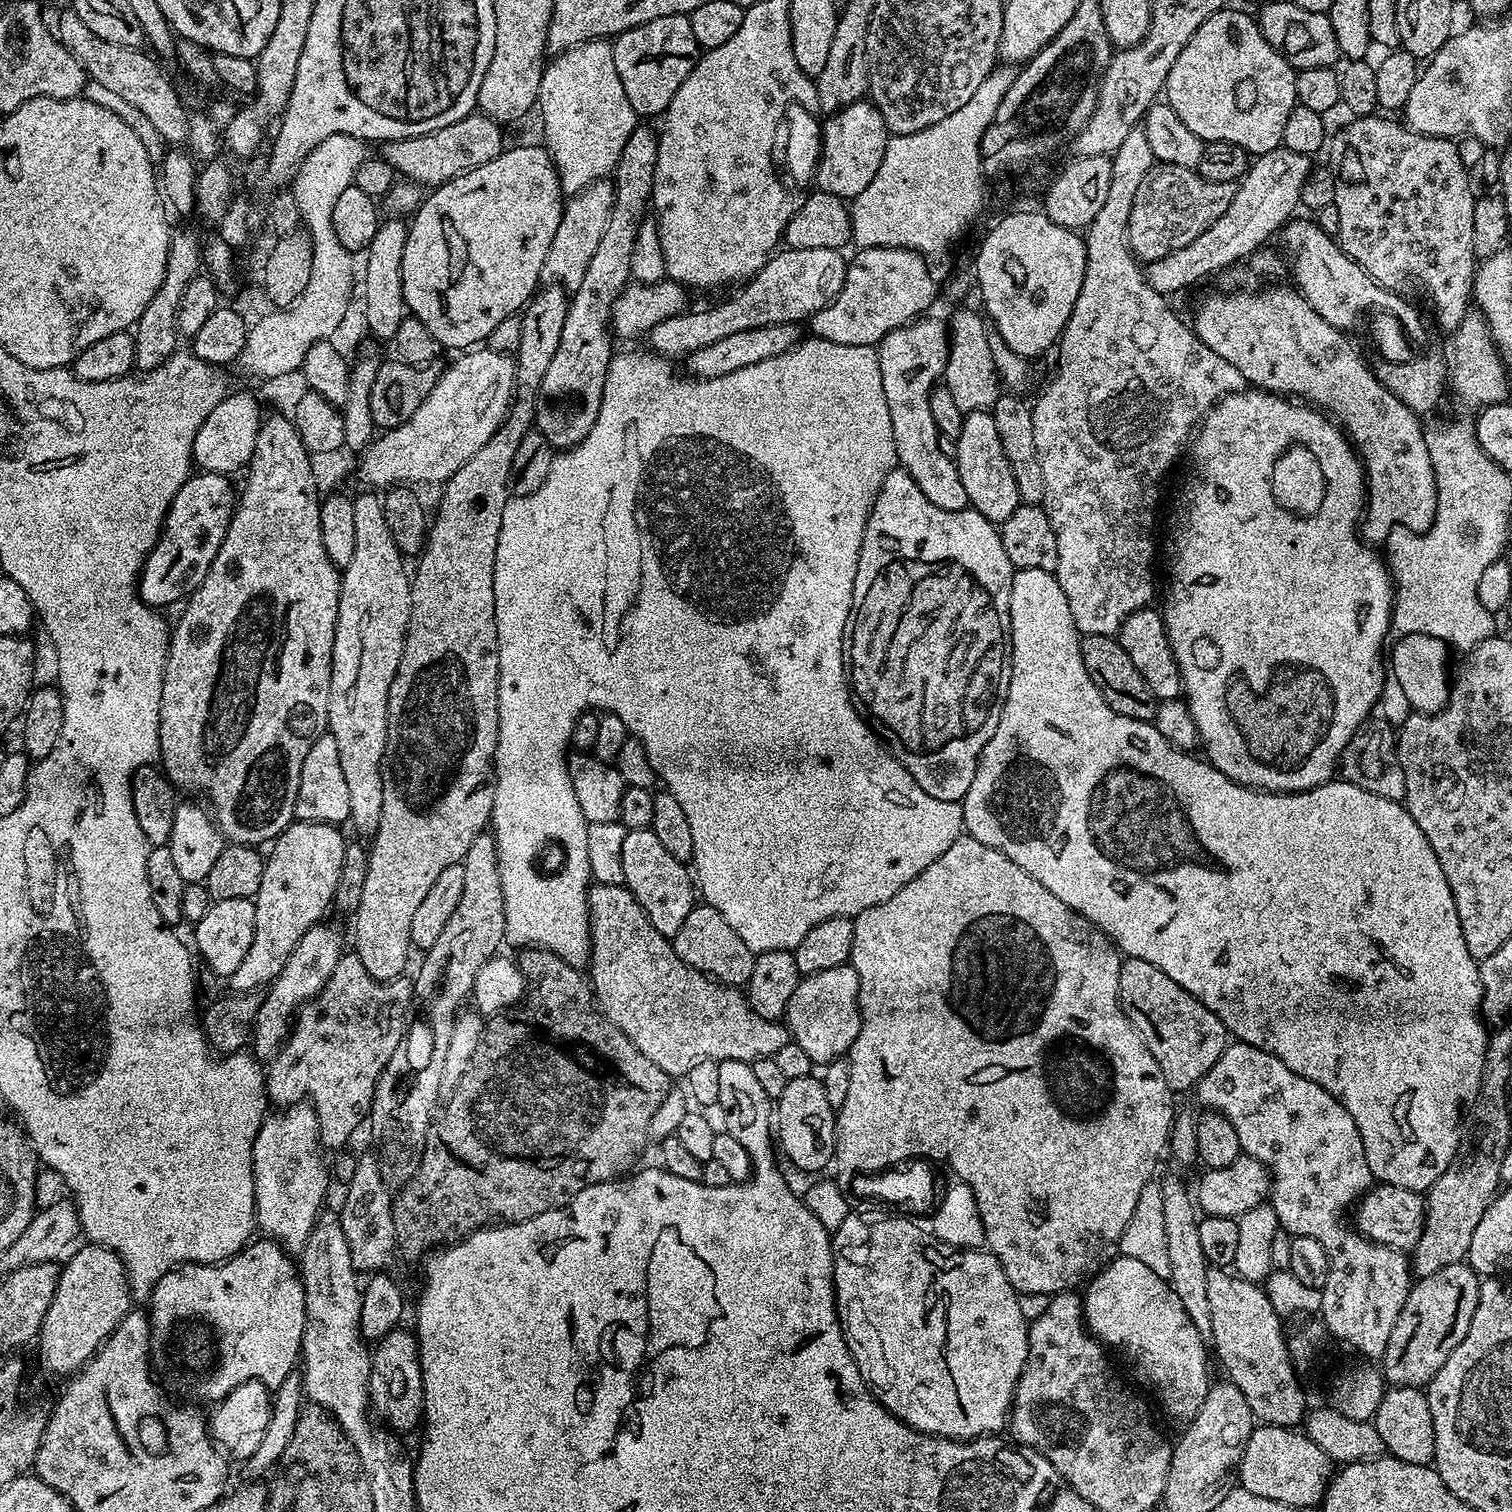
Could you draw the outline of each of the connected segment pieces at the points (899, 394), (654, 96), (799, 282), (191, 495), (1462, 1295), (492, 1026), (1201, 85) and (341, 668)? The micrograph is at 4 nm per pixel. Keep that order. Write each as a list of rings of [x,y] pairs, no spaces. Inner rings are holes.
[[[917,318],[886,333],[878,344],[880,354],[880,391],[886,398],[888,421],[894,426],[894,446],[899,467],[914,478],[918,490],[942,506],[942,510],[962,510],[969,507],[962,478],[958,478],[958,466],[951,455],[944,453],[942,437],[934,426],[930,414],[930,394],[943,377],[948,361],[950,333],[947,323],[940,320]]]
[[[682,15],[654,18],[621,32],[612,44],[612,53],[614,70],[618,70],[618,78],[622,78],[622,90],[626,90],[626,98],[630,106],[634,106],[637,117],[644,118],[659,117],[668,109],[674,94],[678,94],[678,86],[682,86],[690,70],[694,70],[702,49],[694,38],[694,30],[690,30],[688,16]]]
[[[826,247],[825,249],[784,248],[769,256],[768,261],[756,271],[755,276],[747,281],[729,300],[716,304],[713,308],[704,308],[701,312],[681,310],[674,318],[666,318],[666,322],[658,322],[652,331],[647,333],[651,351],[665,358],[686,358],[694,350],[702,346],[710,346],[730,334],[738,334],[741,330],[752,330],[754,326],[770,326],[771,324],[791,324],[800,319],[811,318],[818,310],[822,310],[842,290],[842,282],[846,282],[848,260],[841,249]]]
[[[197,471],[189,476],[188,481],[174,494],[174,502],[168,507],[168,513],[164,519],[164,527],[160,537],[156,539],[156,545],[152,552],[144,560],[144,568],[138,577],[138,595],[146,604],[151,604],[158,610],[164,610],[167,604],[179,605],[187,601],[193,590],[202,586],[202,578],[210,570],[218,550],[222,546],[222,538],[226,538],[228,524],[232,521],[234,511],[234,492],[232,496],[232,484],[223,472]]]
[[[1467,1264],[1442,1266],[1429,1276],[1419,1277],[1411,1285],[1409,1296],[1398,1314],[1382,1357],[1383,1378],[1397,1388],[1423,1389],[1446,1366],[1446,1358],[1454,1354],[1458,1342],[1470,1330],[1470,1318],[1478,1306],[1481,1277]]]
[[[528,946],[518,956],[521,972],[524,973],[530,987],[526,992],[526,999],[519,1006],[496,1014],[487,1021],[478,1049],[478,1058],[473,1059],[469,1069],[455,1081],[452,1097],[444,1108],[444,1117],[436,1128],[437,1144],[432,1144],[428,1149],[423,1149],[420,1165],[411,1173],[412,1176],[404,1184],[404,1189],[395,1193],[392,1201],[392,1217],[394,1218],[394,1234],[398,1245],[399,1255],[404,1255],[408,1260],[425,1259],[426,1253],[433,1246],[444,1246],[449,1242],[463,1240],[471,1232],[480,1228],[495,1226],[501,1222],[515,1224],[521,1220],[529,1220],[546,1210],[567,1208],[568,1204],[579,1192],[586,1190],[586,1186],[601,1184],[607,1180],[623,1177],[633,1171],[636,1159],[644,1152],[644,1147],[650,1141],[652,1131],[652,1116],[662,1106],[662,1102],[670,1095],[670,1078],[614,1022],[610,1022],[600,1011],[592,985],[586,979],[585,973],[572,964],[568,964],[558,954],[548,948]]]
[[[1225,6],[1215,12],[1182,46],[1182,54],[1174,58],[1174,66],[1170,66],[1170,74],[1164,83],[1163,95],[1166,103],[1172,107],[1174,114],[1198,134],[1198,138],[1209,144],[1214,142],[1234,142],[1234,146],[1242,146],[1253,157],[1266,154],[1282,145],[1282,130],[1286,126],[1286,118],[1290,118],[1290,110],[1298,103],[1296,98],[1296,73],[1293,68],[1262,34],[1255,15],[1247,16],[1236,8]]]
[[[364,490],[360,497],[352,500],[354,506],[354,558],[342,569],[340,578],[340,601],[338,602],[338,622],[334,630],[334,650],[332,651],[332,673],[330,674],[330,702],[328,703],[328,732],[338,742],[338,754],[342,758],[342,774],[346,777],[346,786],[350,786],[350,824],[360,832],[374,834],[380,829],[382,814],[382,774],[384,773],[384,751],[388,745],[388,699],[390,698],[390,682],[394,682],[394,674],[398,674],[398,662],[402,658],[404,639],[408,633],[410,622],[410,606],[412,605],[412,581],[410,572],[404,569],[405,557],[394,542],[394,534],[386,523],[383,499],[375,491]]]

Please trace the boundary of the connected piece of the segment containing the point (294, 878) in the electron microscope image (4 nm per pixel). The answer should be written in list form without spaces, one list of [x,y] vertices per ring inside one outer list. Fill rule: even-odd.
[[[293,822],[276,837],[272,853],[267,853],[264,861],[262,886],[258,886],[254,897],[254,942],[250,942],[242,966],[230,978],[231,991],[250,992],[271,985],[282,974],[302,934],[325,919],[324,911],[330,908],[336,894],[346,847],[340,831],[334,824]]]

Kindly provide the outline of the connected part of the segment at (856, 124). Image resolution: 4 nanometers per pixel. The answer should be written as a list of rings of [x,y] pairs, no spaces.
[[[862,99],[846,106],[841,112],[829,115],[823,121],[822,129],[823,144],[820,150],[819,163],[815,169],[815,187],[826,194],[839,196],[845,202],[851,202],[856,199],[858,194],[862,194],[862,190],[866,190],[866,186],[870,186],[874,174],[878,174],[878,166],[882,166],[882,154],[886,154],[889,137],[886,124],[876,106],[867,99]]]

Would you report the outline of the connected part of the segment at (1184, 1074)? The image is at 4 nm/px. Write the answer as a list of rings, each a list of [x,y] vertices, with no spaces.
[[[1127,957],[1118,974],[1120,1004],[1133,1026],[1142,1034],[1150,1054],[1158,1061],[1173,1093],[1195,1089],[1218,1062],[1230,1043],[1228,1027],[1205,1004],[1198,1002],[1170,974],[1142,958]]]

